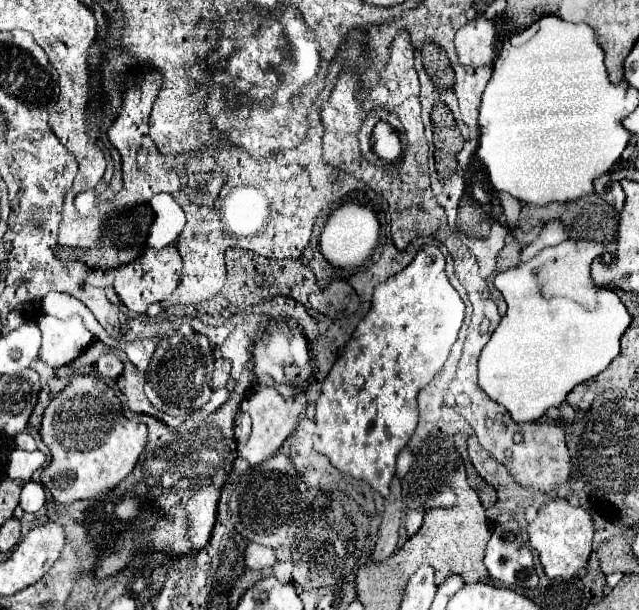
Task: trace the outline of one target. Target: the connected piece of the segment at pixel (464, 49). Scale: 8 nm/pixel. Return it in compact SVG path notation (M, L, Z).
M478 15L456 33L456 53L462 65L482 67L494 61L496 29L490 19Z

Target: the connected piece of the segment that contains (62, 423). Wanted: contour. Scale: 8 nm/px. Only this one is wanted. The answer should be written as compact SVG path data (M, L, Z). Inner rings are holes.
M74 375L66 387L50 399L40 425L40 437L52 453L52 461L48 467L44 467L40 483L58 503L74 503L92 499L106 489L114 489L134 469L142 449L146 447L146 425L124 417L122 401L102 379L94 375Z

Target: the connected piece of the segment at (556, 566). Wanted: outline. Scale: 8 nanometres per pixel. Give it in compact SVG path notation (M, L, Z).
M552 499L538 511L536 519L528 523L530 545L538 551L546 575L552 579L570 579L588 563L592 553L592 535L594 523L590 521L590 513L586 513L582 507L572 507L566 499Z

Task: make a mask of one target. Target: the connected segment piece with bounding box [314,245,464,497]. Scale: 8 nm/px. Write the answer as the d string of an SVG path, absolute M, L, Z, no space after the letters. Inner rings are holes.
M424 245L406 269L374 289L368 315L358 323L352 339L344 347L344 353L336 359L326 381L322 383L322 393L316 401L314 449L326 455L342 473L368 481L382 497L388 497L396 457L412 437L418 423L416 395L444 365L462 321L464 301L446 277L444 255L436 245Z

